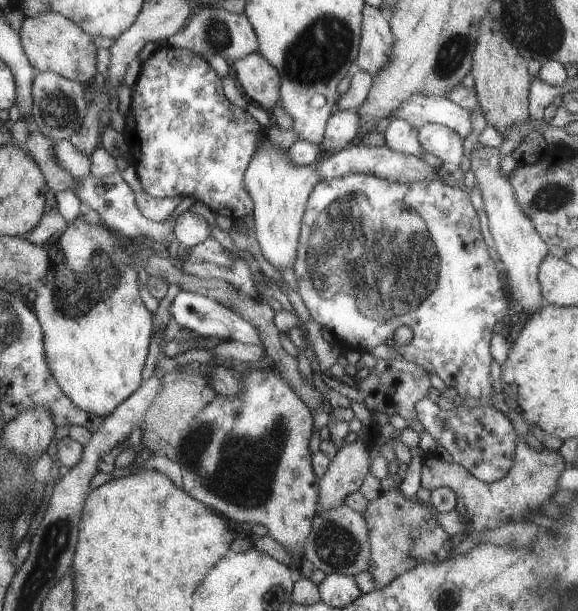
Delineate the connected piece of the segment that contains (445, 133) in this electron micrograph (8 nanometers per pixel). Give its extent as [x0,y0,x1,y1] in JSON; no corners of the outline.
[419,123,464,168]

